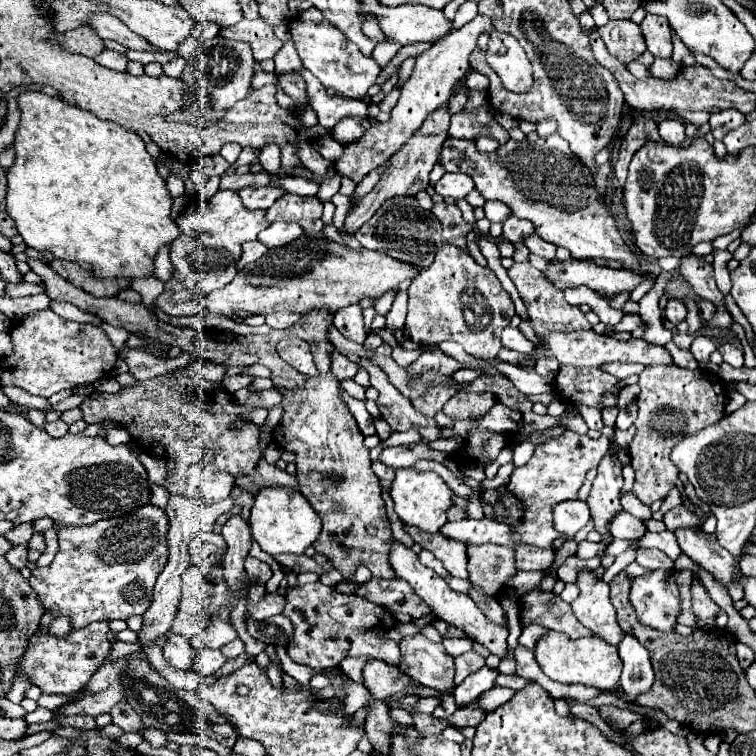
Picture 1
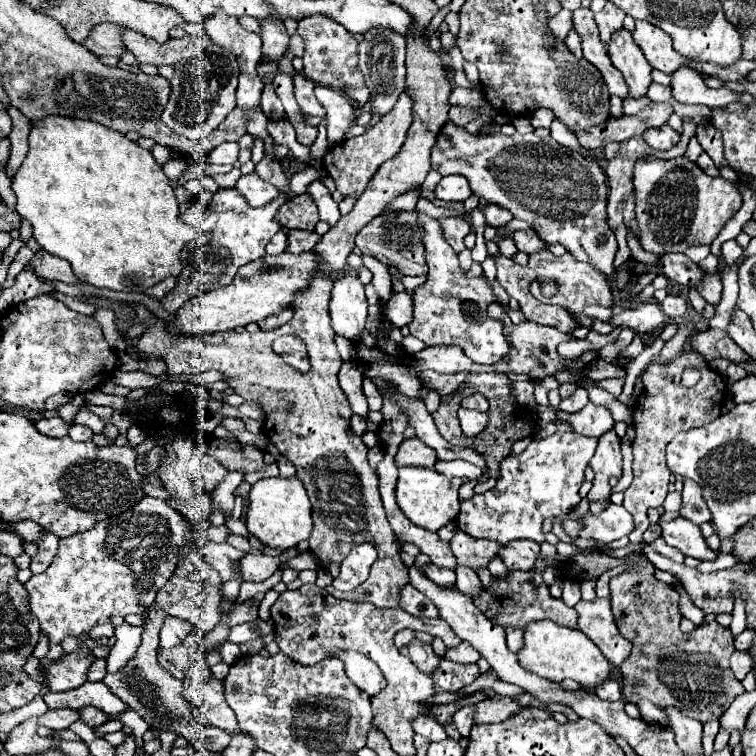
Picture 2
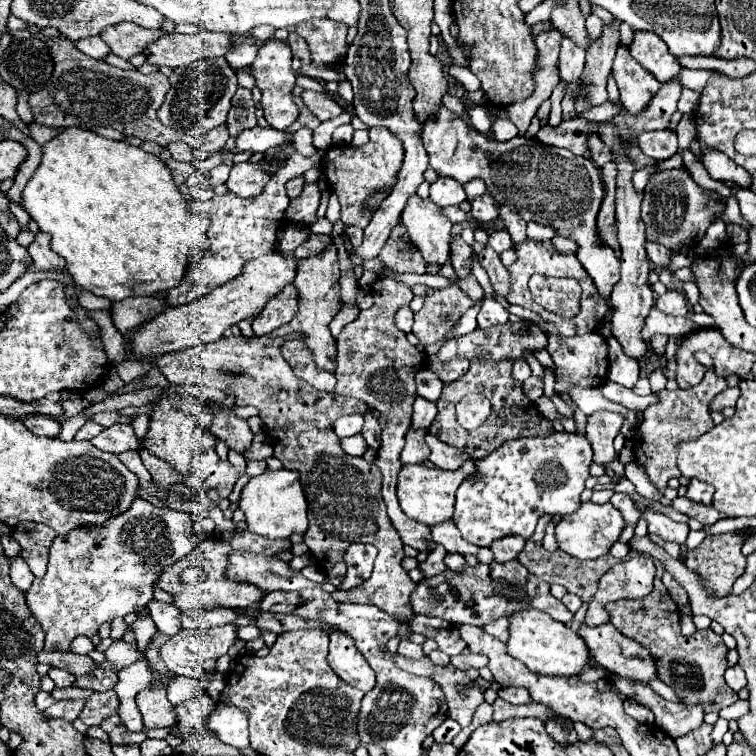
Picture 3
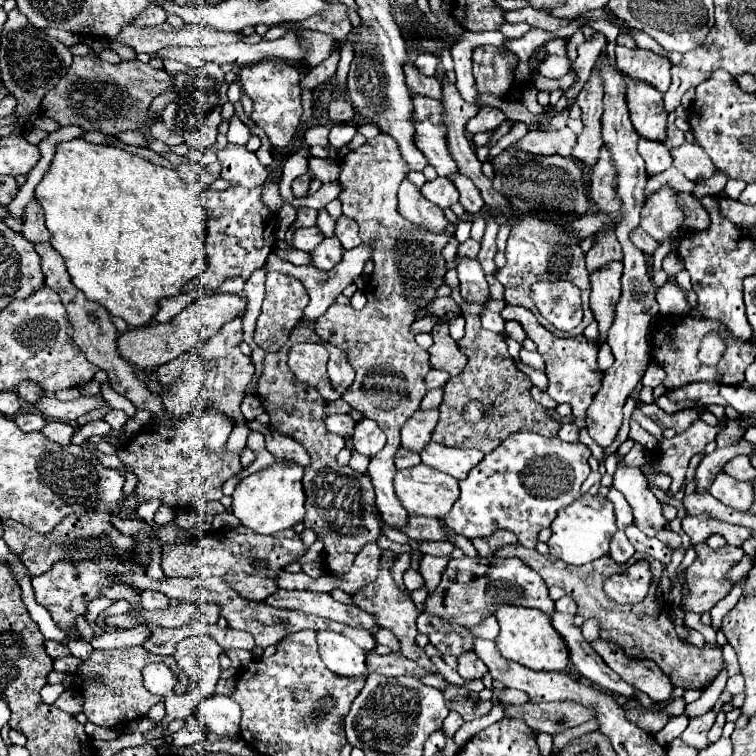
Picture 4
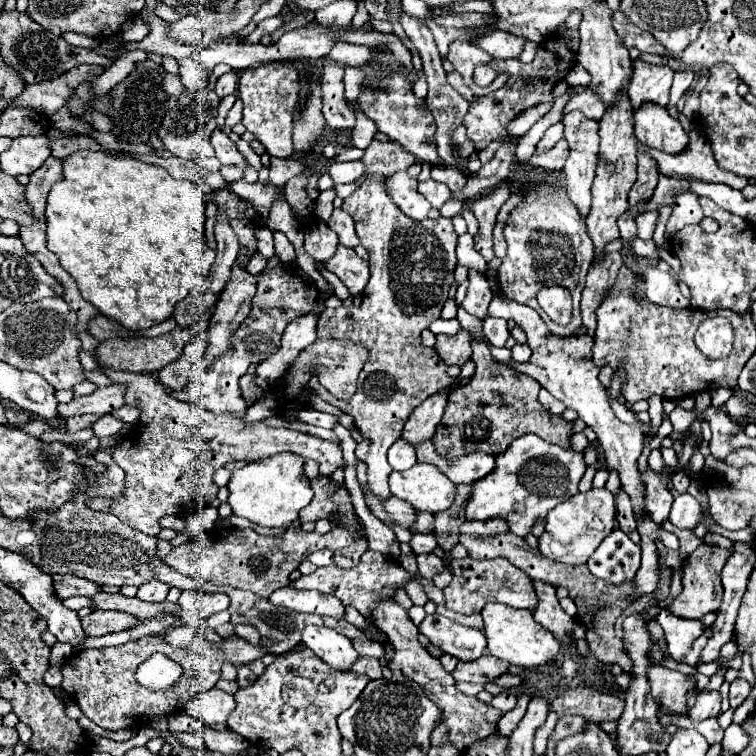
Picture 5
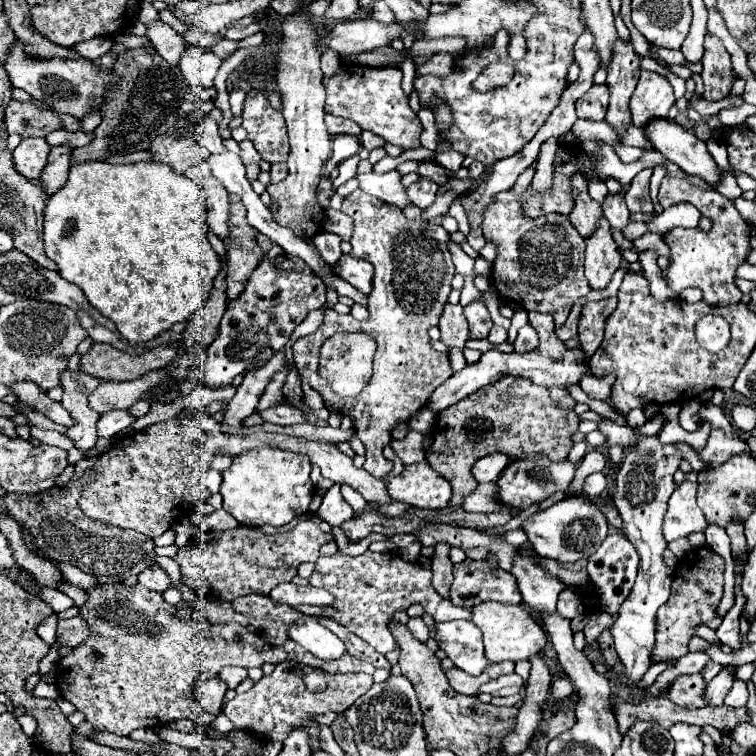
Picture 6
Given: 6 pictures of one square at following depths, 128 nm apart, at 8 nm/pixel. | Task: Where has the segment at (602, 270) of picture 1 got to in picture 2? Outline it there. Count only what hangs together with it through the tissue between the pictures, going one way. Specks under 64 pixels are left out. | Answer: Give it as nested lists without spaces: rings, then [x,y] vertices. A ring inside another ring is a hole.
[[[550,250],[536,252],[536,254],[530,254],[528,266],[538,274],[540,280],[554,280],[560,286],[554,296],[544,298],[540,292],[540,286],[542,284],[536,280],[534,284],[530,284],[530,288],[534,292],[534,297],[542,303],[552,302],[552,304],[558,304],[558,306],[568,308],[570,312],[576,312],[576,316],[580,316],[580,326],[586,326],[586,328],[592,329],[593,319],[584,313],[584,306],[586,304],[602,304],[602,306],[610,306],[612,304],[612,282],[614,280],[608,278],[606,274],[602,274],[592,264],[574,260],[574,256],[570,256],[570,254],[554,256]]]

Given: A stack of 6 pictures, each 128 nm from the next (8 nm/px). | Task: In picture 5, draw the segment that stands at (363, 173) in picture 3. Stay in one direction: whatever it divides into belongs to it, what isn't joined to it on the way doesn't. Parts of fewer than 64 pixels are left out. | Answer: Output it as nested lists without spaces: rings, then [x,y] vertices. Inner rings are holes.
[[[372,140],[364,150],[364,174],[356,180],[358,188],[342,204],[354,222],[360,244],[370,254],[370,280],[364,288],[360,310],[356,306],[342,306],[320,314],[318,338],[350,340],[368,350],[368,360],[358,378],[358,390],[348,402],[348,414],[354,418],[358,430],[372,440],[366,456],[368,486],[380,498],[388,500],[388,476],[392,466],[386,460],[388,448],[400,438],[404,420],[428,396],[448,386],[454,378],[446,374],[446,364],[436,356],[434,348],[424,348],[420,332],[440,318],[442,306],[448,300],[448,290],[454,282],[456,242],[450,218],[416,222],[406,218],[392,202],[386,190],[386,178],[408,170],[416,156],[400,148],[398,142]]]

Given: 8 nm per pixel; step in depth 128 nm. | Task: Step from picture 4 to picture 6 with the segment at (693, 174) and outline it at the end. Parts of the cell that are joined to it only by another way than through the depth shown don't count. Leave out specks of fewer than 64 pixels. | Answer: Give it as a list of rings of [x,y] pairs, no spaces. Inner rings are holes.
[[[624,146],[624,148],[618,148],[618,156],[622,162],[636,162],[640,156],[642,156],[642,148],[632,148],[632,146]],[[722,170],[720,180],[714,184],[714,188],[716,188],[722,196],[726,196],[728,200],[734,200],[734,198],[738,198],[738,196],[742,194],[742,190],[740,190],[740,186],[738,186],[738,182],[736,182],[736,176],[734,176],[732,172],[728,172],[728,170]]]

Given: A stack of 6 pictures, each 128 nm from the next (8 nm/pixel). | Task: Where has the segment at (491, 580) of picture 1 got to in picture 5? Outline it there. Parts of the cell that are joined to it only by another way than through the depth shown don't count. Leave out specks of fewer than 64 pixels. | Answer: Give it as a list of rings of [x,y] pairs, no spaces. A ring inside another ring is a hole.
[[[364,490],[364,494],[366,494],[366,504],[370,506],[372,514],[376,518],[380,518],[386,526],[392,528],[394,524],[398,524],[406,530],[412,530],[412,522],[416,520],[416,510],[408,502],[394,498],[394,496],[380,502],[380,500],[376,500],[376,496],[370,490]]]

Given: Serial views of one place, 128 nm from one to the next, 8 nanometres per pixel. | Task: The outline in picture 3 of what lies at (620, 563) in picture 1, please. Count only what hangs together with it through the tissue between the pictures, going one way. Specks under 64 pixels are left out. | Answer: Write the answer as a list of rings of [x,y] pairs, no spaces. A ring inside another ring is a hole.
[[[710,366],[702,378],[700,384],[683,390],[660,390],[654,392],[656,396],[656,404],[648,406],[642,412],[642,422],[636,428],[636,436],[634,436],[634,454],[636,454],[636,462],[646,470],[650,482],[656,486],[658,494],[664,494],[664,490],[668,488],[668,480],[670,478],[678,478],[680,470],[676,468],[676,444],[680,440],[690,440],[696,438],[704,432],[708,432],[713,428],[712,416],[710,416],[710,408],[708,404],[713,398],[726,388],[726,382],[722,376],[718,376],[714,372],[714,368]]]

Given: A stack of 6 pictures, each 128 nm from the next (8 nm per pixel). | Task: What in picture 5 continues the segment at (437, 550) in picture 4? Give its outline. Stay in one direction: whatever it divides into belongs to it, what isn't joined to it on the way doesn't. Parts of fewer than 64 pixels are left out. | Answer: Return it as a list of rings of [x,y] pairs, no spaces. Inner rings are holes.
[[[416,532],[410,540],[410,546],[416,554],[428,554],[428,552],[434,552],[434,548],[438,548],[436,544],[436,538],[432,534],[420,534]]]

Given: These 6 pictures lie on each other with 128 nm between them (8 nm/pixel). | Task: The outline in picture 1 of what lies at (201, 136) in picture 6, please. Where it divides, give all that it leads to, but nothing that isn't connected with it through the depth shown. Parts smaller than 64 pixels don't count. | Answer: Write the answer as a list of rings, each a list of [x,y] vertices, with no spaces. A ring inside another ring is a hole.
[[[264,186],[264,188],[244,188],[240,192],[240,198],[246,206],[246,210],[254,212],[254,210],[266,210],[270,208],[270,204],[280,198],[284,194],[284,190],[280,190],[278,186]]]

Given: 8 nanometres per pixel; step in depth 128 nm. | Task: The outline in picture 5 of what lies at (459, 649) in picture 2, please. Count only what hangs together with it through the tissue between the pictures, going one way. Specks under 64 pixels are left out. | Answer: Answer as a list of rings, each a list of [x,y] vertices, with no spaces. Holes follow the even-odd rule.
[[[480,656],[478,660],[472,662],[458,662],[452,676],[454,680],[462,680],[462,682],[486,684],[498,678],[500,674],[504,674],[508,666],[510,664],[504,664],[504,660],[496,660],[494,656]]]

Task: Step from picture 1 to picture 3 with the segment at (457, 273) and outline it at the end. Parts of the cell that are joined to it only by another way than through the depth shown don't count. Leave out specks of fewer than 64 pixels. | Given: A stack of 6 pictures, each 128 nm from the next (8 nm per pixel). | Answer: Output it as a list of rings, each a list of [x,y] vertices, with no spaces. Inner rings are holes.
[[[412,196],[400,220],[426,264],[442,266],[450,260],[452,222],[438,212],[436,204],[432,204],[430,200],[422,200],[420,196]],[[450,284],[446,288],[434,290],[432,296],[426,296],[424,308],[414,316],[414,328],[420,346],[430,346],[446,340],[454,330],[462,314],[474,304],[474,300],[462,292],[462,288]]]

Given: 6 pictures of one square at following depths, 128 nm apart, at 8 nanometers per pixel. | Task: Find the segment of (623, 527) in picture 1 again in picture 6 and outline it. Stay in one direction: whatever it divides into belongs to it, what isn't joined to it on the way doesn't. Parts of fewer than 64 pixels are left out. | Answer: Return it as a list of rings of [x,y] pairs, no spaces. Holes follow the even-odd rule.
[[[568,496],[544,512],[532,514],[522,528],[528,534],[530,544],[540,556],[560,560],[560,562],[576,562],[580,558],[588,558],[608,536],[608,520],[598,504],[584,496]]]

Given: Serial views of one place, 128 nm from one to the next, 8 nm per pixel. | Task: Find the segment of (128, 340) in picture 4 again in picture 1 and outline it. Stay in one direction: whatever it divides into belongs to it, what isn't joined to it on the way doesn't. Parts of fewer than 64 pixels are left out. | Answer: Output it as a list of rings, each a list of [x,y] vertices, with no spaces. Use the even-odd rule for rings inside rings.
[[[300,236],[298,240],[282,246],[282,248],[272,248],[268,250],[264,256],[260,256],[256,262],[248,264],[242,272],[236,274],[236,278],[222,290],[214,290],[208,294],[206,298],[206,308],[214,314],[220,316],[240,316],[246,318],[250,314],[272,314],[272,312],[282,312],[282,310],[292,310],[298,314],[308,314],[312,310],[318,308],[328,308],[330,312],[338,312],[346,306],[358,304],[364,298],[370,300],[378,300],[380,296],[384,296],[388,290],[394,290],[398,284],[402,284],[404,280],[412,280],[420,274],[420,268],[416,268],[414,264],[396,260],[384,252],[376,252],[376,250],[368,250],[368,248],[360,248],[354,250],[350,246],[338,244],[334,240],[328,238],[316,238],[316,236]]]

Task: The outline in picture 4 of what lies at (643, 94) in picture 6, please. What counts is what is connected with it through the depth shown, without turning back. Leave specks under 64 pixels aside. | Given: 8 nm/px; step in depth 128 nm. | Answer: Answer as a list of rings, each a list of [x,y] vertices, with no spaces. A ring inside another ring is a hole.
[[[607,20],[590,21],[587,26],[594,28],[599,32],[602,32],[606,36],[608,42],[615,41],[616,39],[614,33],[617,33],[617,27],[612,25]],[[618,46],[616,58],[618,58],[618,68],[624,74],[644,80],[644,82],[656,86],[660,92],[668,90],[672,62],[666,56],[660,56],[660,54],[656,54],[652,50],[644,50],[644,48]]]

